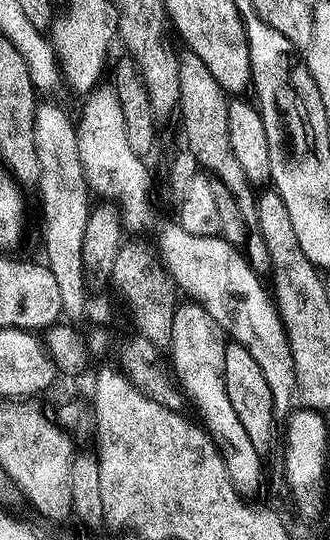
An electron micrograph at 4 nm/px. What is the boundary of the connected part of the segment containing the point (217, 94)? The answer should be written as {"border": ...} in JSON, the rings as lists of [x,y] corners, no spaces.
{"border":[[[189,50],[177,53],[180,74],[180,98],[178,112],[182,116],[182,132],[186,135],[185,151],[196,158],[199,169],[219,180],[230,191],[234,200],[238,199],[238,208],[248,222],[254,220],[254,202],[256,192],[252,185],[244,178],[244,170],[240,162],[236,162],[236,154],[232,154],[232,142],[228,142],[228,94],[212,78],[208,66],[196,58],[196,54]]]}

